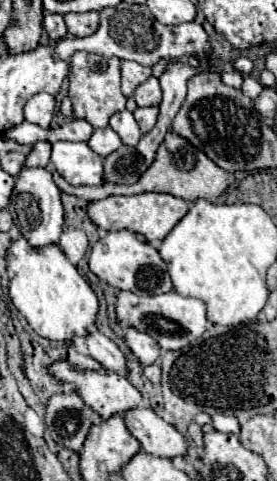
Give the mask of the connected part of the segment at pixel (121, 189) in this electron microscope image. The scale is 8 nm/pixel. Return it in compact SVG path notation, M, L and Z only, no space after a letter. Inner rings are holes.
M167 131L165 141L157 149L153 165L141 175L141 179L135 185L105 183L105 185L99 185L99 187L87 187L87 185L83 185L83 187L71 187L59 173L55 173L55 169L51 169L51 173L55 177L57 187L63 193L71 193L71 195L77 195L77 197L87 199L87 201L91 201L91 199L103 199L103 197L109 197L109 195L135 195L135 193L157 191L157 193L169 193L169 195L181 197L187 203L193 203L197 199L207 199L207 201L215 203L217 197L231 183L231 175L225 169L221 169L219 165L215 165L203 151L195 149L191 143L187 143L187 139L183 139L181 135L175 135L173 131Z

